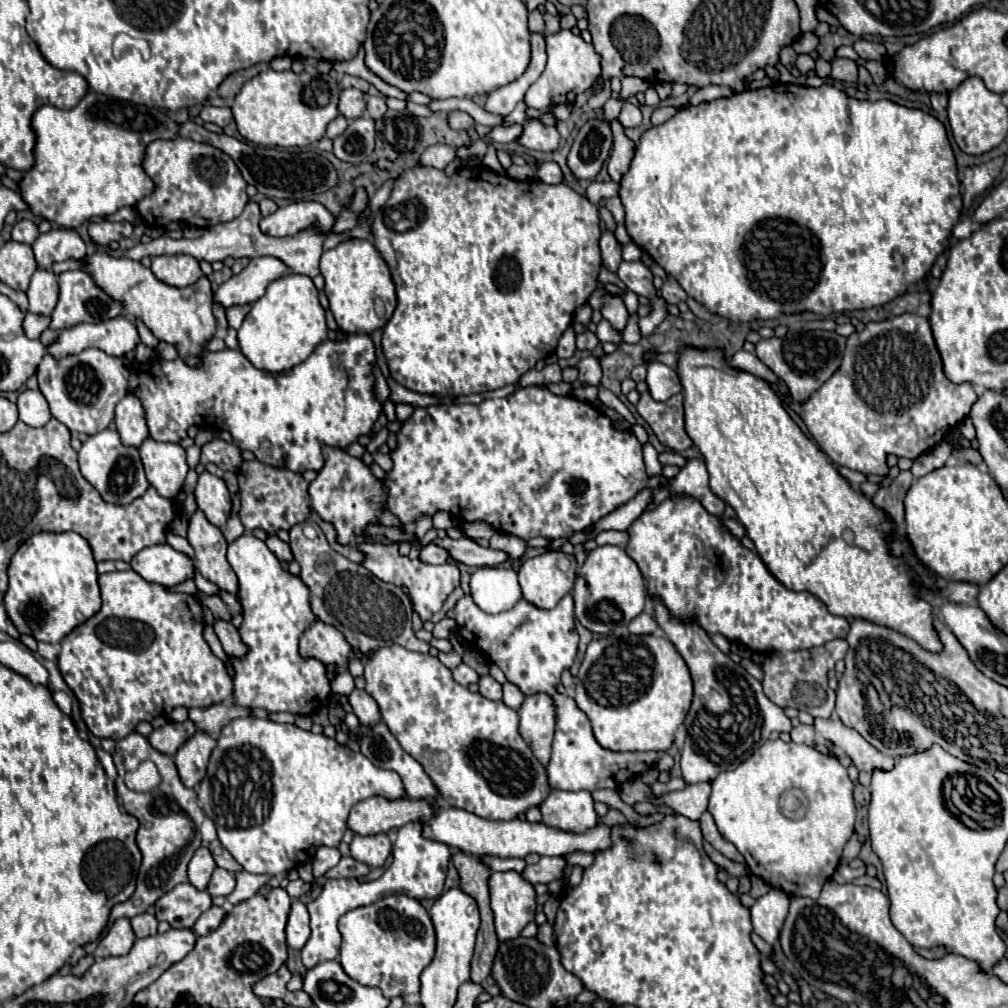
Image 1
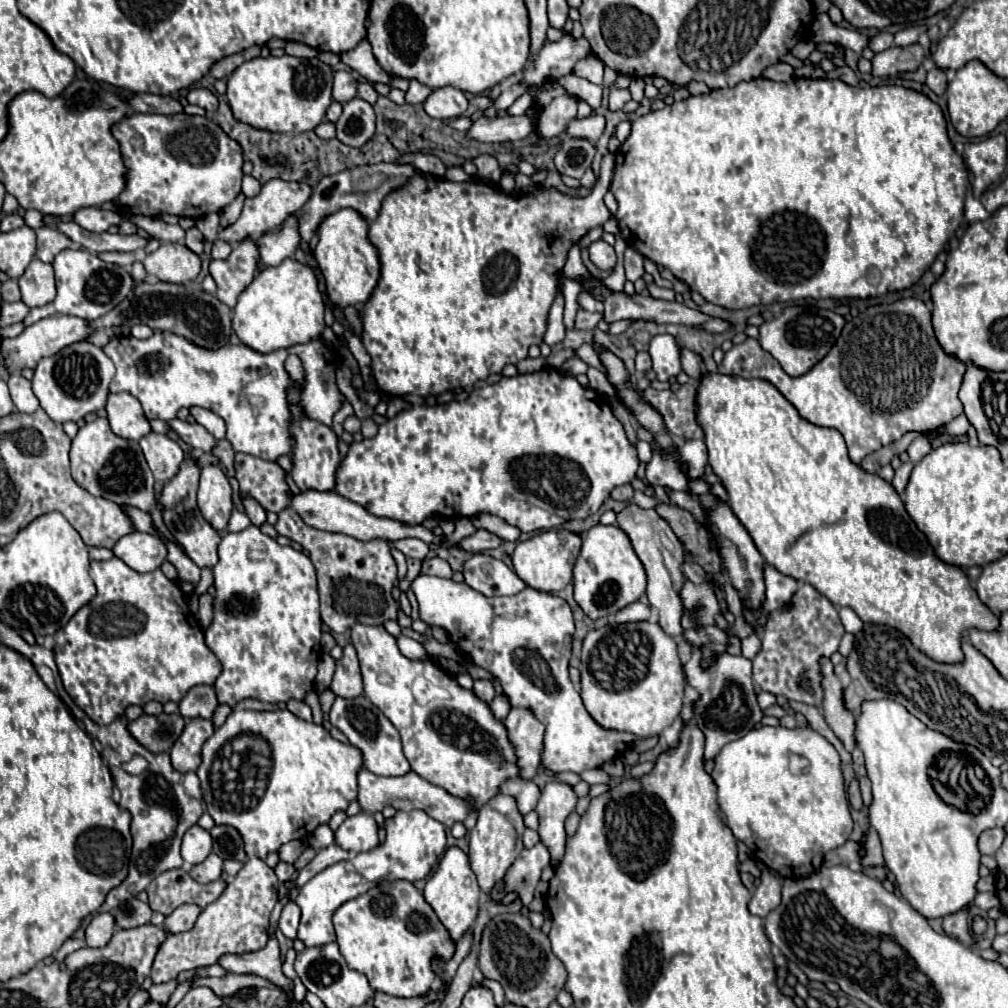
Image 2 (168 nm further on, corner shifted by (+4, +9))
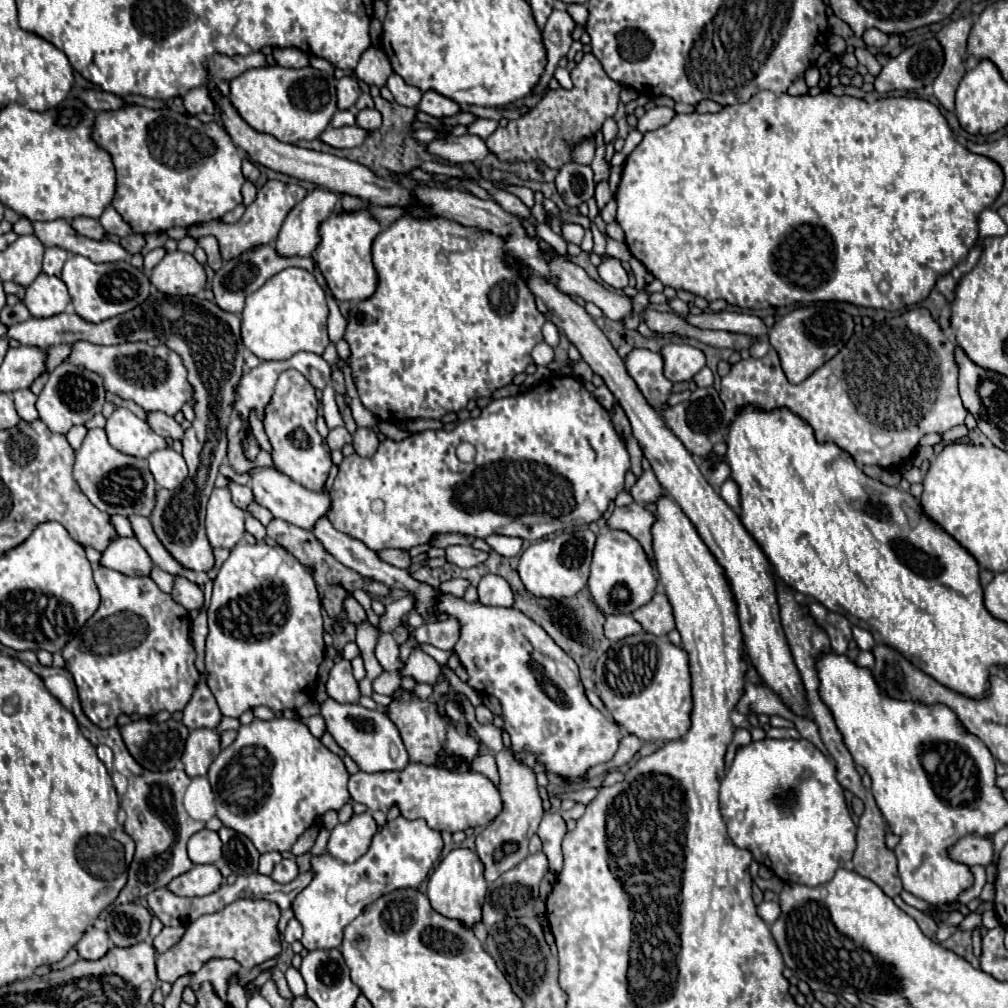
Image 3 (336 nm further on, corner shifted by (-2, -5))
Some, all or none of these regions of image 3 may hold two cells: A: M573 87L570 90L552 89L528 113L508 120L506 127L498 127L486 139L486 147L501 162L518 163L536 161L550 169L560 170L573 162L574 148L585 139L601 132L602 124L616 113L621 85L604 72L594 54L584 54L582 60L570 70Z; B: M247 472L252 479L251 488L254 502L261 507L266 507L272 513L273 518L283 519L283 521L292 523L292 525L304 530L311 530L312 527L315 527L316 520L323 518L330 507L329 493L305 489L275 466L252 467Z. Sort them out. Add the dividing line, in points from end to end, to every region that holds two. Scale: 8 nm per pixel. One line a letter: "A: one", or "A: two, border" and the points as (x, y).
A: one
B: one

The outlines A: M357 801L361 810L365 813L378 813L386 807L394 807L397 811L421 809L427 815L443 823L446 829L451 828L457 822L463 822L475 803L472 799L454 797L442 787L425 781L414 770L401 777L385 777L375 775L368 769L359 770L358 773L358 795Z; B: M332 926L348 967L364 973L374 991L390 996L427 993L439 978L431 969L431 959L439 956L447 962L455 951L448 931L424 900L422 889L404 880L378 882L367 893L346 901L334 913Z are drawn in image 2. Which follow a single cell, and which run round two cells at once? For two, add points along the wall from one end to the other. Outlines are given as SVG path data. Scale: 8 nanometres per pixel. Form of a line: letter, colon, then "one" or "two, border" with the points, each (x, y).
A: one
B: one

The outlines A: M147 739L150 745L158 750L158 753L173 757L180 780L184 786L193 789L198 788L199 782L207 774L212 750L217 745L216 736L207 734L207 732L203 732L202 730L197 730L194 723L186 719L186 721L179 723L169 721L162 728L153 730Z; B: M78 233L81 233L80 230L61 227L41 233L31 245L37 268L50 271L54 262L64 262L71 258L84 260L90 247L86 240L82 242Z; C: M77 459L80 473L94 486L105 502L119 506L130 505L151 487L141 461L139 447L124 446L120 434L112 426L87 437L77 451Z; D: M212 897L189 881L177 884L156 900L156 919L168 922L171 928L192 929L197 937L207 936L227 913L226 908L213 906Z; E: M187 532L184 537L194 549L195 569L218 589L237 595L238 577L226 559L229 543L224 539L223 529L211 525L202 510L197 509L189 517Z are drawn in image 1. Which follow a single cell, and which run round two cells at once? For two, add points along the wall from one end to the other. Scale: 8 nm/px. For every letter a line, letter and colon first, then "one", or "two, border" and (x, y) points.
A: two, border (197, 730), (176, 751), (173, 757)
B: one
C: one
D: two, border (212, 905), (195, 920), (191, 928)
E: one

